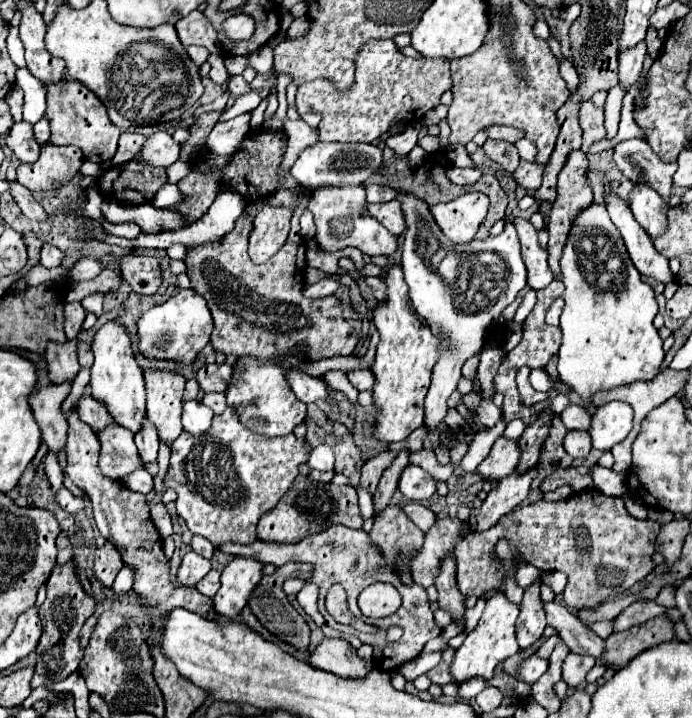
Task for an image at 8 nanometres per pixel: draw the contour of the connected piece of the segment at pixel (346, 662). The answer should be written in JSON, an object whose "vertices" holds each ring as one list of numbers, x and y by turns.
{"vertices":[[324,638,310,654,310,664,350,678,364,676,374,666,374,662,362,660,350,642,340,638]]}

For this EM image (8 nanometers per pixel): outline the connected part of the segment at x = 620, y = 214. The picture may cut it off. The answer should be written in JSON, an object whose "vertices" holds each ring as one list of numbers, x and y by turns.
{"vertices":[[608,192,606,210,608,210,612,222,616,224,616,228,620,230,626,250,630,254,630,260,634,262,638,272,644,276,650,276,662,284,672,282,674,274,670,272,668,258,662,256,658,250,654,250,652,238,648,234,644,234,644,228,636,222,636,218,632,218,632,212,630,212,626,200,622,200,614,192]]}

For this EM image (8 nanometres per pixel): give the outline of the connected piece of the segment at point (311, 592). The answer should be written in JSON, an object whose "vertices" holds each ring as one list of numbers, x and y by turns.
{"vertices":[[306,582,303,588,297,593,296,597,305,613,313,619,318,627,321,627,325,624,325,620,318,611,318,595,318,587,315,584]]}

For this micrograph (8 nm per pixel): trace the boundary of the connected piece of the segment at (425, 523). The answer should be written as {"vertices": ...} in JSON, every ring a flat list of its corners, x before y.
{"vertices":[[408,502,406,506,402,506,402,510,406,512,406,516,420,528,420,530,428,530,430,526,434,526,434,522,436,522,436,514,430,510,430,508,426,508,426,506,422,506,422,504,418,504,418,502]]}

